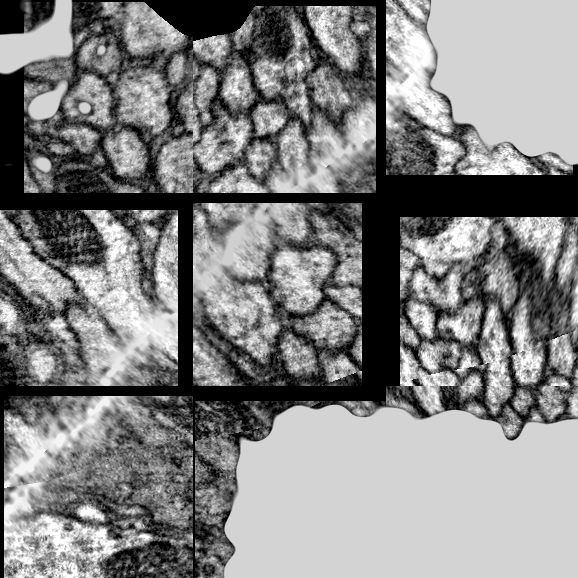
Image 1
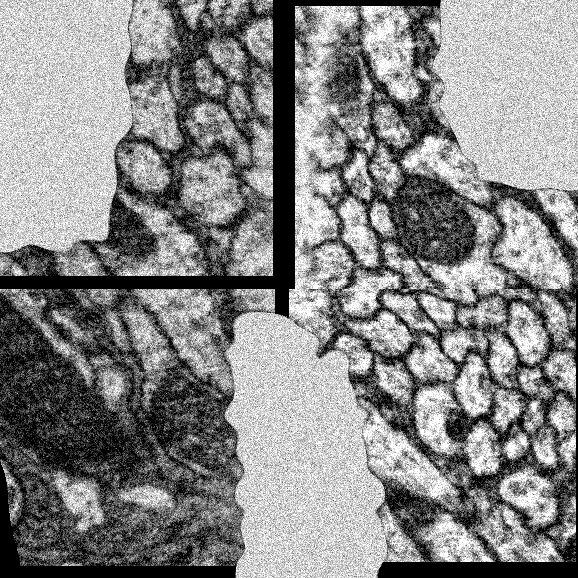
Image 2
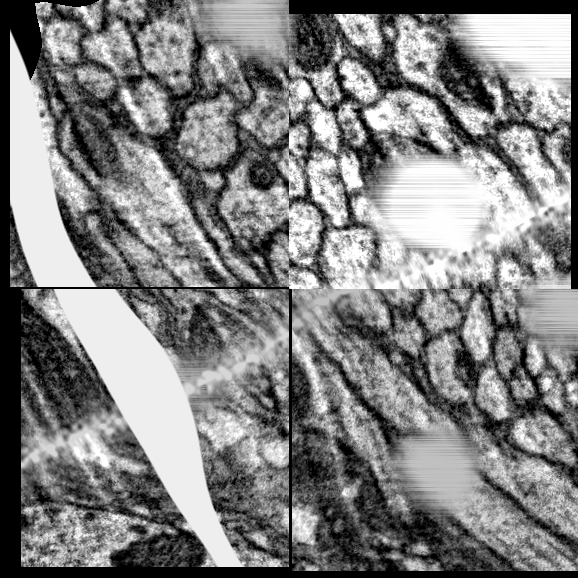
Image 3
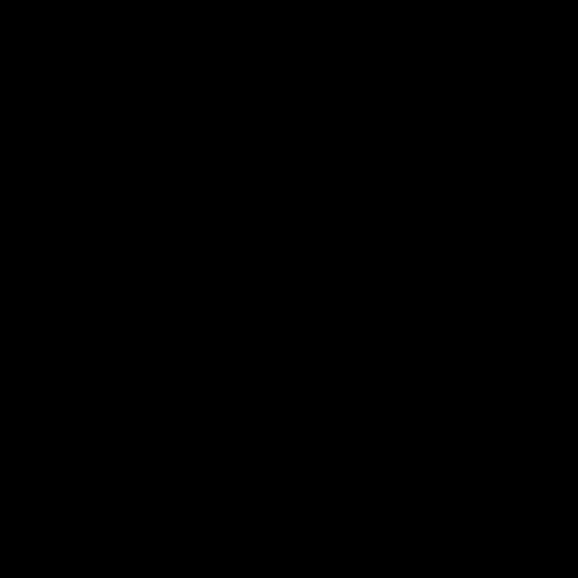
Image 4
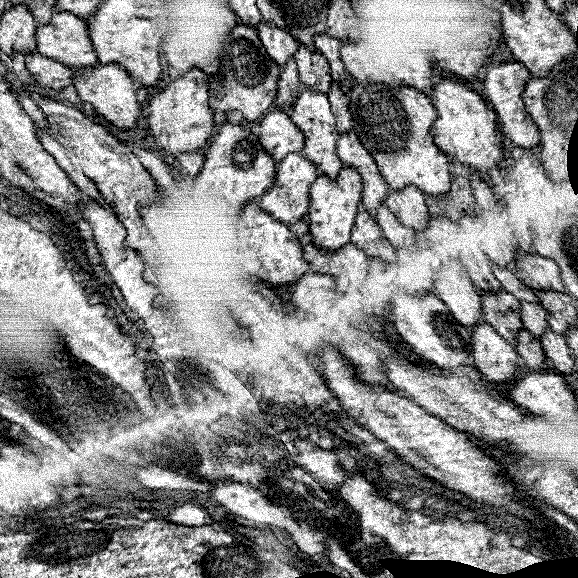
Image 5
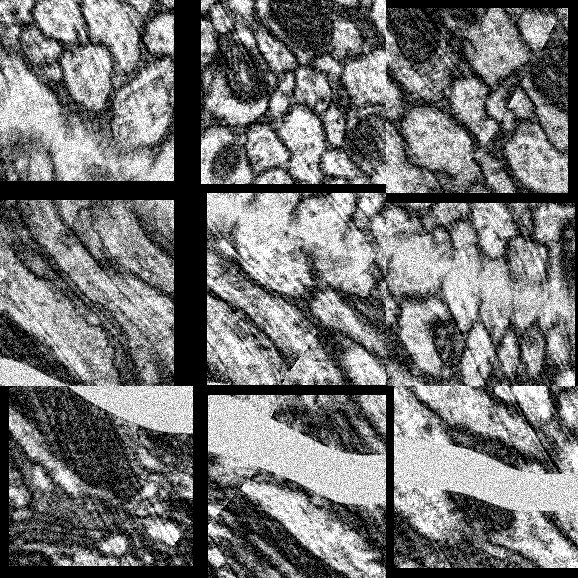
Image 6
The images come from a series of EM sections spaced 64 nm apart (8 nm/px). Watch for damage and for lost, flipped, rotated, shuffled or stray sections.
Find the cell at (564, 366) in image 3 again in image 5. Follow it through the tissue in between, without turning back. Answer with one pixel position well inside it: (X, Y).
(561, 310)

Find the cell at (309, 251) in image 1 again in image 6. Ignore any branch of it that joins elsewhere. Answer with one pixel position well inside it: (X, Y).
(321, 221)

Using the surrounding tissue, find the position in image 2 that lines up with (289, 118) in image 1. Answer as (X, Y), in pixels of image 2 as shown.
(357, 160)

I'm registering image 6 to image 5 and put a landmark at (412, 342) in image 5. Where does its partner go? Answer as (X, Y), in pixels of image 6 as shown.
(418, 362)

